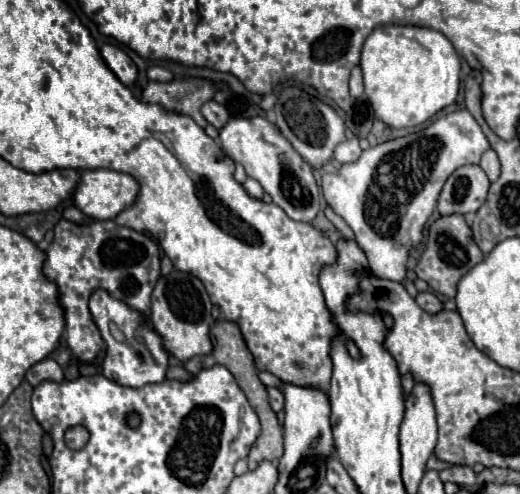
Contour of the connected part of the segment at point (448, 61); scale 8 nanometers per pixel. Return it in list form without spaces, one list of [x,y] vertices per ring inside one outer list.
[[[380,25],[376,27],[362,47],[362,59],[360,67],[364,73],[364,93],[368,95],[368,109],[370,117],[362,125],[354,125],[352,116],[346,120],[348,128],[358,137],[366,138],[373,126],[374,113],[382,119],[386,125],[402,129],[402,127],[416,127],[424,121],[428,121],[434,113],[452,105],[458,95],[460,87],[460,57],[452,43],[438,31],[430,27],[418,27],[418,25]]]

